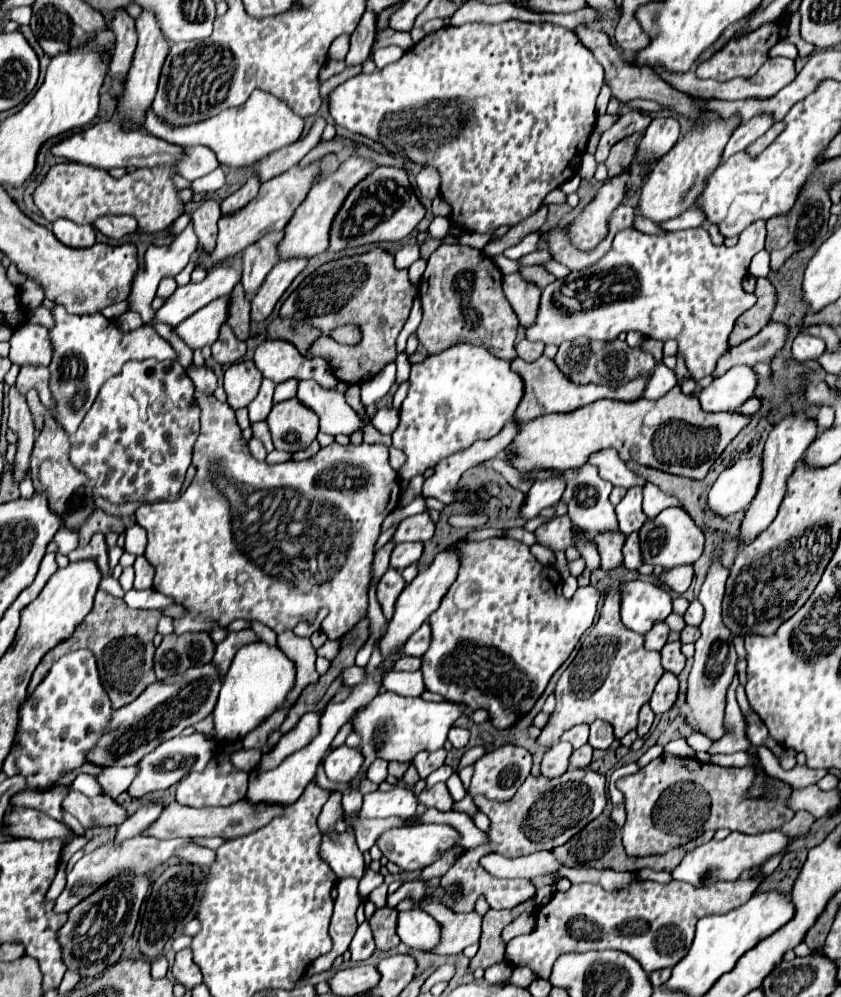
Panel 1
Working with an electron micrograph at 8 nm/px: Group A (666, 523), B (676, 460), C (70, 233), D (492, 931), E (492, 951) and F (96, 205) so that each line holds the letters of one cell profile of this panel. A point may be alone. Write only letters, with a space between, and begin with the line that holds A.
A
B
C
D E
F

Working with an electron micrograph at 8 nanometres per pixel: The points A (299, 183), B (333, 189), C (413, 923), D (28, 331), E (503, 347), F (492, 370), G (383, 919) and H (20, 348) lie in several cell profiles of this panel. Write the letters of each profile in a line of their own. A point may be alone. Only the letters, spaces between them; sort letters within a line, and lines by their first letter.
A
B
C
D H
E
F
G

